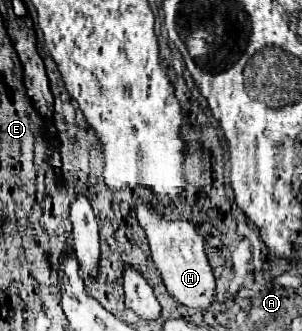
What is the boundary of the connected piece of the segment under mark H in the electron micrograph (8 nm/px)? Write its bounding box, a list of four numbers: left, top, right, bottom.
[135,197,215,307]

